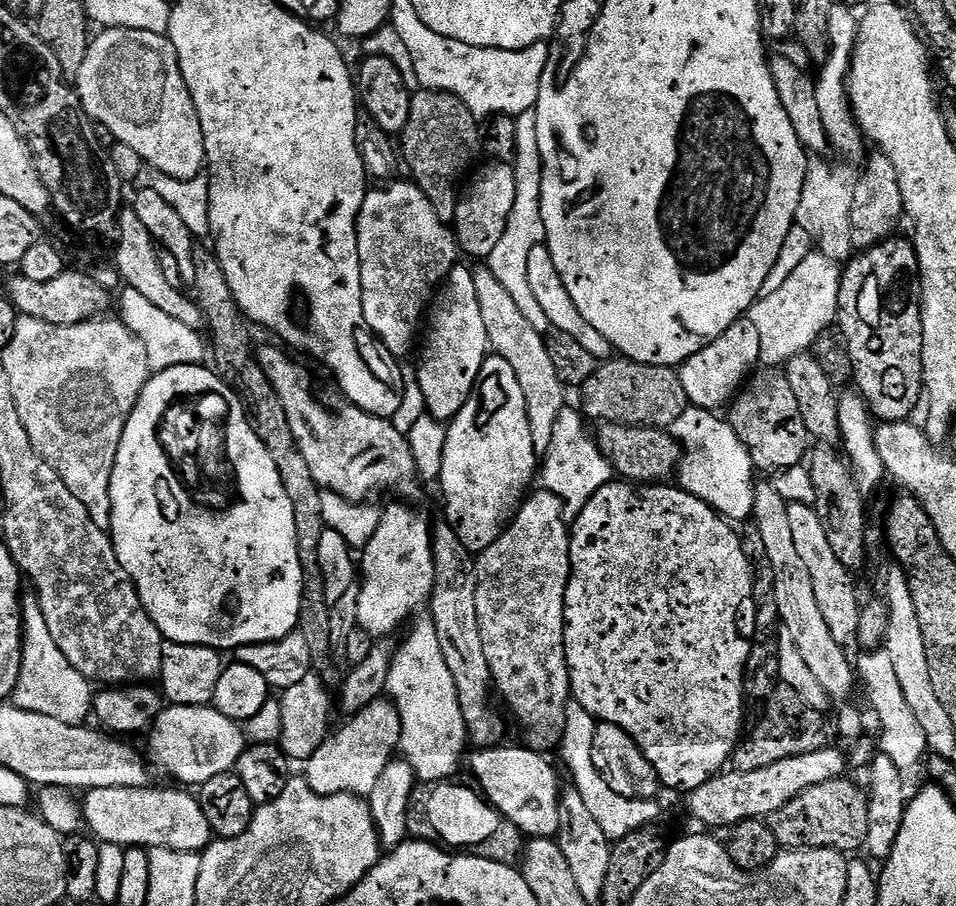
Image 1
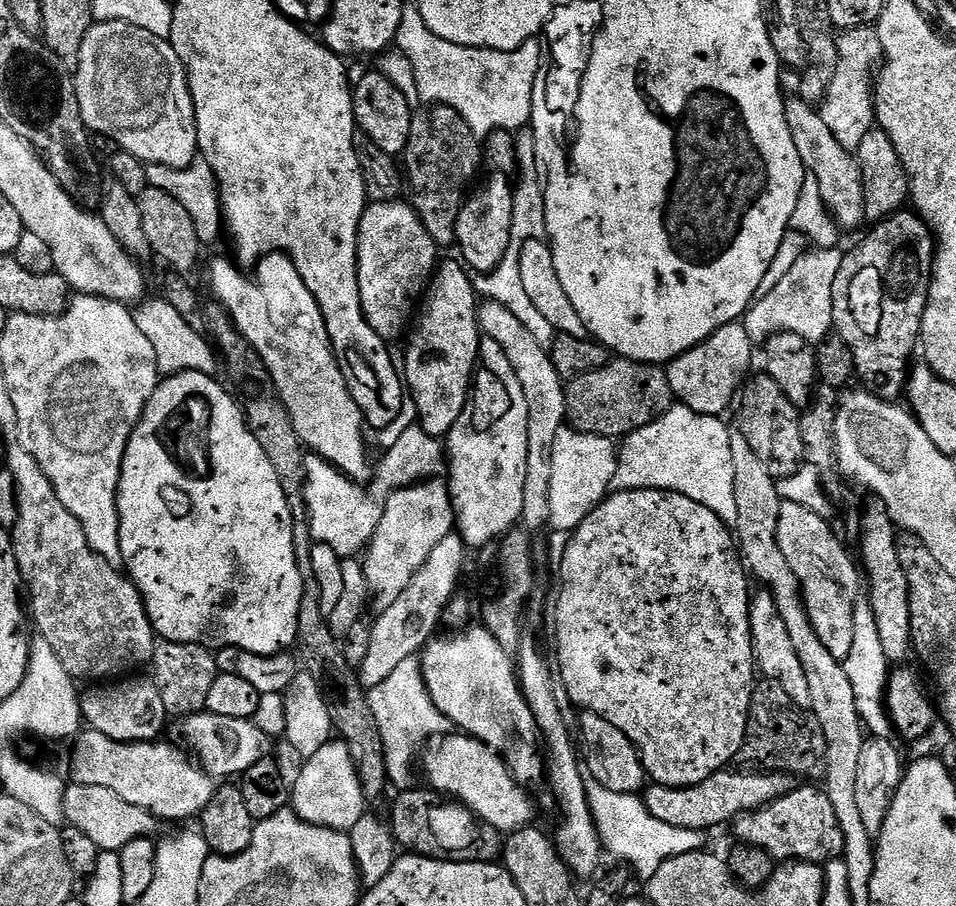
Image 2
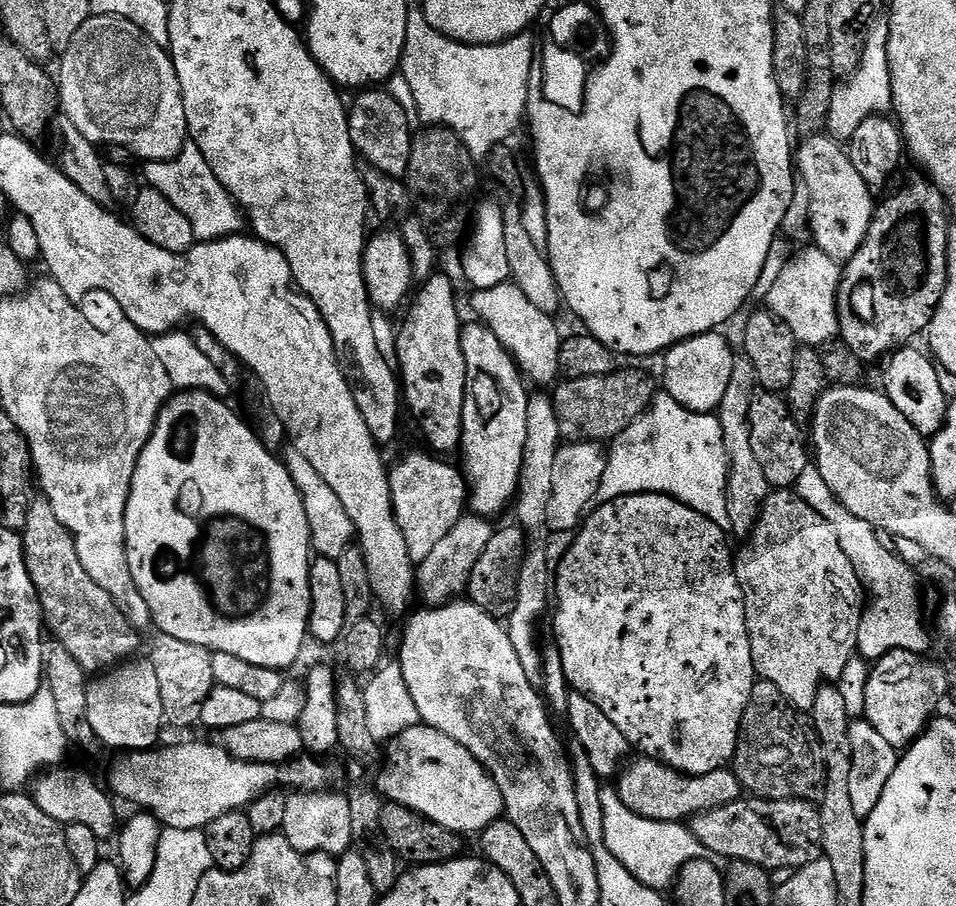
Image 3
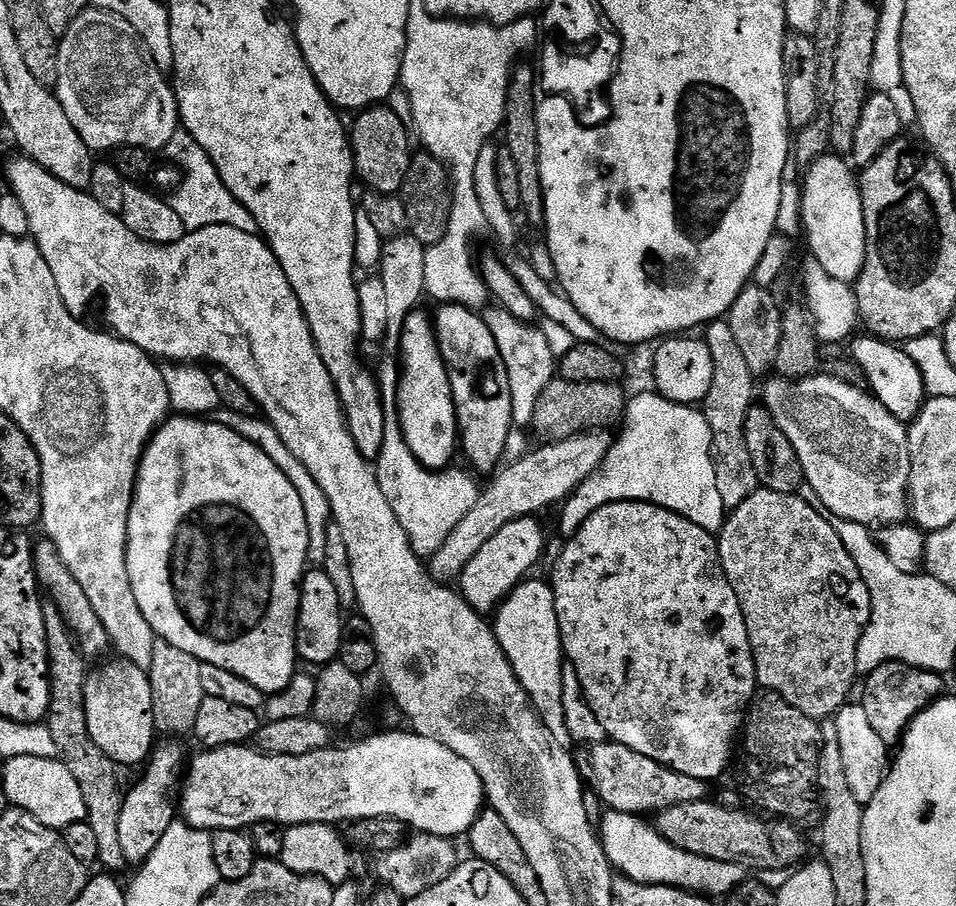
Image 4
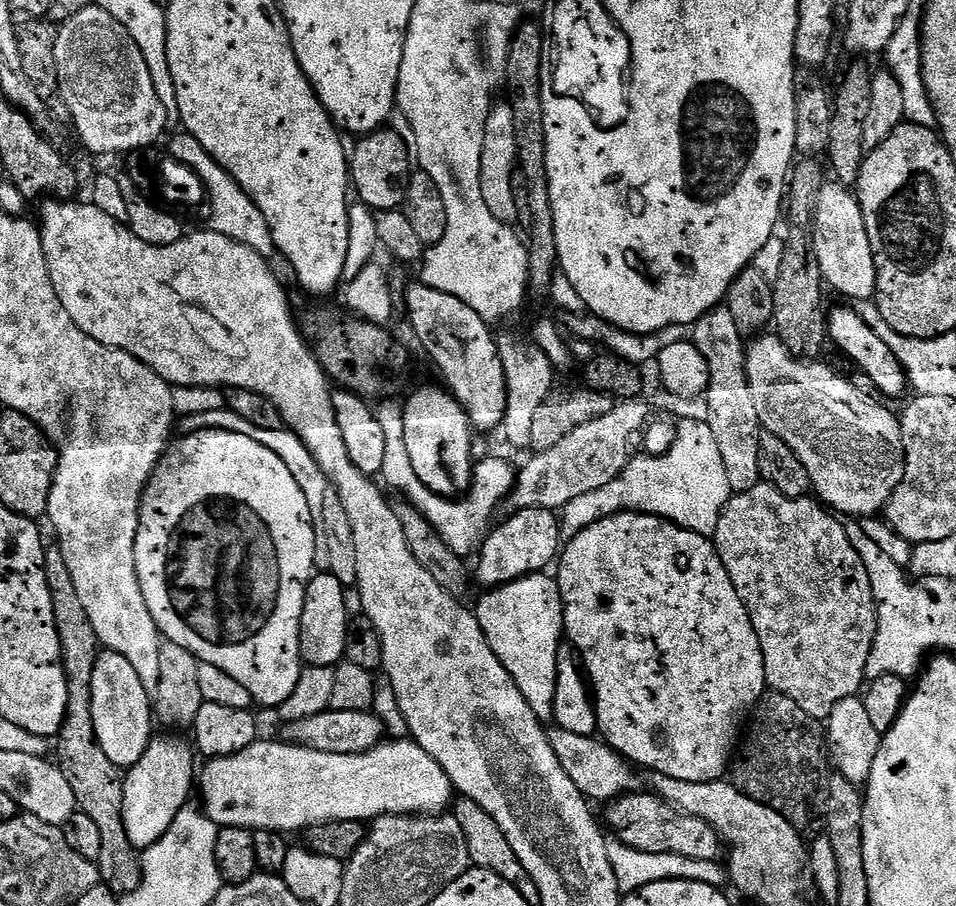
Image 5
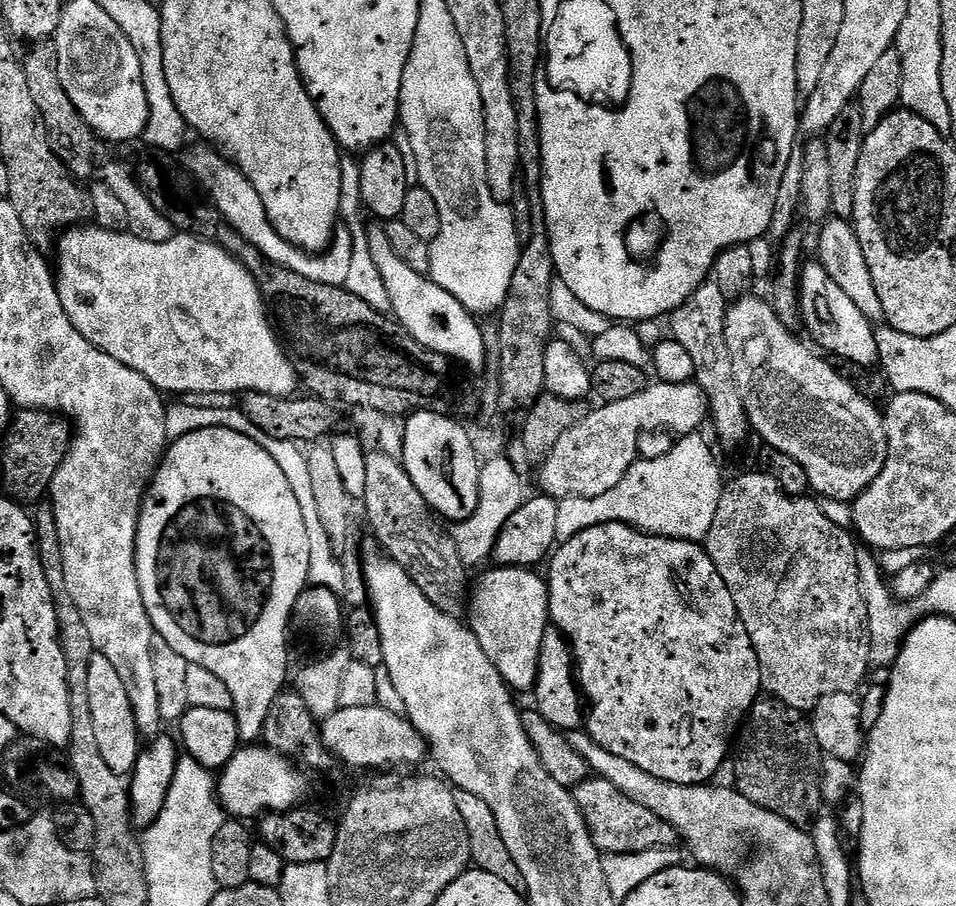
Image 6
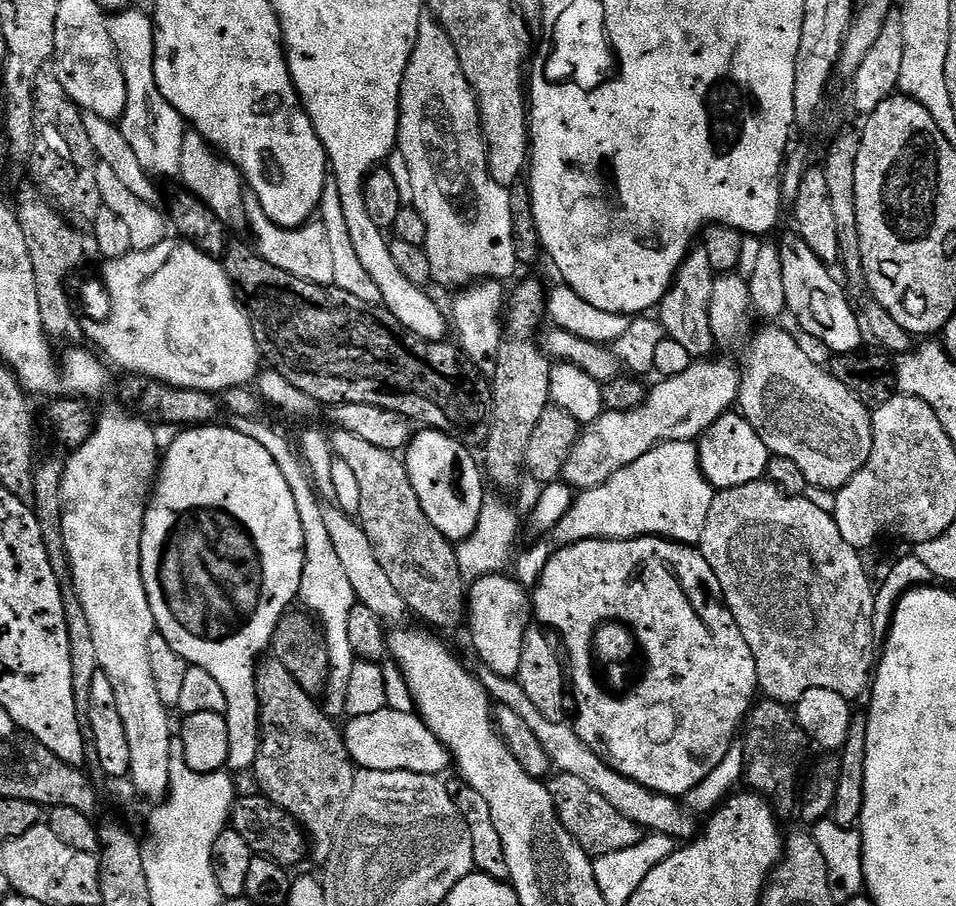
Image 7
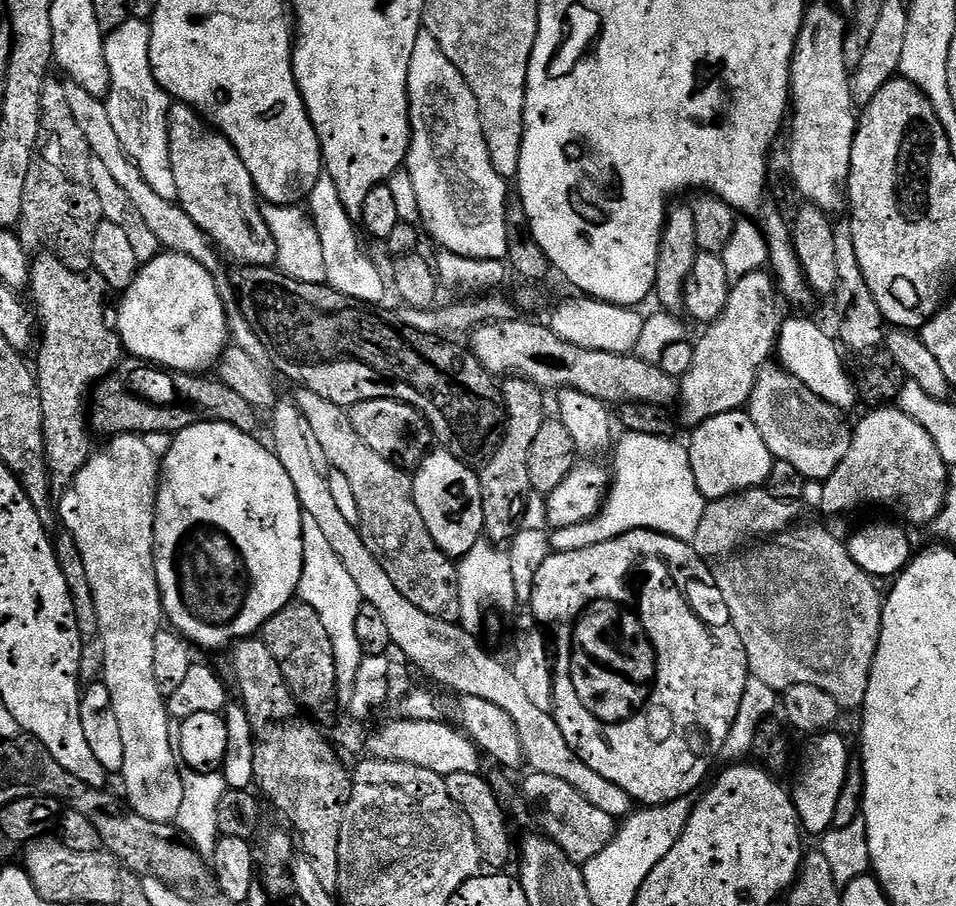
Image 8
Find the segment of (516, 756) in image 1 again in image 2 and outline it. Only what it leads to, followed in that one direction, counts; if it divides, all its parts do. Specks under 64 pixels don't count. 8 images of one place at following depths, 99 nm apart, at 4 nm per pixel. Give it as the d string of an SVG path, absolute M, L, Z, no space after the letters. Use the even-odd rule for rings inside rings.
M467 734L435 736L422 752L427 787L441 797L451 798L469 808L480 820L494 826L501 834L511 834L533 823L529 789L512 776L499 752L489 744Z

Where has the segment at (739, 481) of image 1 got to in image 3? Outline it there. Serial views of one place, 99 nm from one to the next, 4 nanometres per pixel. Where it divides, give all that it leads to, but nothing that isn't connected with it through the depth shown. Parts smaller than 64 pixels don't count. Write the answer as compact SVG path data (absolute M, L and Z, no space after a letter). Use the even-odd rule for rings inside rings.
M657 398L647 412L643 412L629 428L622 430L622 434L611 441L606 455L606 474L602 474L602 482L592 499L593 505L599 506L623 496L637 496L643 492L661 492L663 496L672 496L698 514L710 518L710 522L719 528L729 527L728 451L722 438L719 415L694 413L672 399Z

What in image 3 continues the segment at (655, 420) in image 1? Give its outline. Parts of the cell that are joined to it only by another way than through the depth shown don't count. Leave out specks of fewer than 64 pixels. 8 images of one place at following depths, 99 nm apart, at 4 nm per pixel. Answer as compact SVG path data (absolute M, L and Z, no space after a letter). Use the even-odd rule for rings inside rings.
M623 368L598 378L565 379L555 385L554 391L551 393L552 405L558 414L560 435L565 441L611 442L618 434L622 434L622 430L629 428L643 412L647 412L651 408L653 400L658 396L655 382L646 373L639 372L636 368Z

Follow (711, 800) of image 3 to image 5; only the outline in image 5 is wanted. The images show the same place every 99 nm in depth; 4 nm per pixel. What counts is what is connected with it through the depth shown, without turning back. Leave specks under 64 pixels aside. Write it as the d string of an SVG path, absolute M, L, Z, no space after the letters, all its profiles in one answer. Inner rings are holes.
M555 726L549 727L547 734L550 746L554 746L554 754L558 754L558 762L562 762L562 770L570 774L570 782L574 782L574 786L578 786L578 790L589 801L611 802L641 787L641 777L640 780L636 777L637 769L620 753L608 747L603 739L570 734L570 730L562 730Z

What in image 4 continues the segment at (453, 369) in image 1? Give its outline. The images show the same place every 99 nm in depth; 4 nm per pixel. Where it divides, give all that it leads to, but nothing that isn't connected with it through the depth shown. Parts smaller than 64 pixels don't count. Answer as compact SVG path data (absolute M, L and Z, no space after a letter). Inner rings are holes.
M422 310L412 311L406 318L404 333L401 336L398 357L400 364L400 417L398 423L404 431L410 450L420 464L433 470L443 470L453 463L452 455L458 452L458 425L456 423L456 402L452 393L452 378L444 355L440 352L440 341L436 339L434 320Z

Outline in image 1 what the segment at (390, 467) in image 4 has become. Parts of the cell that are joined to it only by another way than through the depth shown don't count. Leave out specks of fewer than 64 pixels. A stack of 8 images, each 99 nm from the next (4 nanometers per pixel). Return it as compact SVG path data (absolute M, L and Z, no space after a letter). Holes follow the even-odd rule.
M392 504L380 513L378 530L374 530L374 538L362 550L364 561L358 564L362 579L359 581L358 614L356 623L367 630L374 638L388 638L395 628L400 628L420 607L427 605L432 598L432 588L436 584L436 563L432 553L433 529L428 528L428 520L420 512L407 508L404 504Z

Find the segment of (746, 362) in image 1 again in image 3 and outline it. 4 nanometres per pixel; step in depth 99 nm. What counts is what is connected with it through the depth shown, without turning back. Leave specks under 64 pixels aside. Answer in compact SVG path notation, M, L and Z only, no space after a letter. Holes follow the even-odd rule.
M719 331L694 336L675 344L665 353L664 382L669 399L694 413L715 413L726 394L736 354Z

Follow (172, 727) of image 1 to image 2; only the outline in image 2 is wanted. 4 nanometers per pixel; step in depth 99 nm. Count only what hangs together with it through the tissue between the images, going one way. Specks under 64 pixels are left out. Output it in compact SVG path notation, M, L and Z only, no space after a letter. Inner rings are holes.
M205 710L196 712L193 716L183 717L182 724L184 724L185 740L183 743L187 751L194 757L195 763L213 778L243 776L246 770L250 770L250 766L254 766L254 762L265 759L267 752L264 751L270 744L270 738L262 734L262 730L258 730L258 726L251 720L222 718L218 714Z

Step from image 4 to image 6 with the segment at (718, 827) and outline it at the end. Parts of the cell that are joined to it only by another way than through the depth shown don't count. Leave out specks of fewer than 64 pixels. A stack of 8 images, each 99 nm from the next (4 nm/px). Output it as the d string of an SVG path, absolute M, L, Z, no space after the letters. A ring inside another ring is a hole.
M589 778L575 788L574 795L578 810L582 810L582 818L590 830L590 838L604 856L642 854L655 848L676 848L681 843L680 836L668 822L662 822L662 818L644 806L638 806L638 802L626 798L626 794L610 782Z

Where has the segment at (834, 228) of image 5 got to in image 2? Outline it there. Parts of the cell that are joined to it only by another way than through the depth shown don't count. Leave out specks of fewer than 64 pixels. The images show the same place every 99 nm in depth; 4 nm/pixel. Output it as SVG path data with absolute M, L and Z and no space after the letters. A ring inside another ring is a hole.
M792 94L784 101L786 122L790 126L790 138L794 138L794 146L798 150L798 158L802 158L807 175L818 178L818 188L822 190L823 201L828 213L836 219L841 229L856 228L865 223L864 219L864 183L860 173L860 161L853 153L847 152L830 134L826 122L822 122L819 111L806 103L799 94Z

